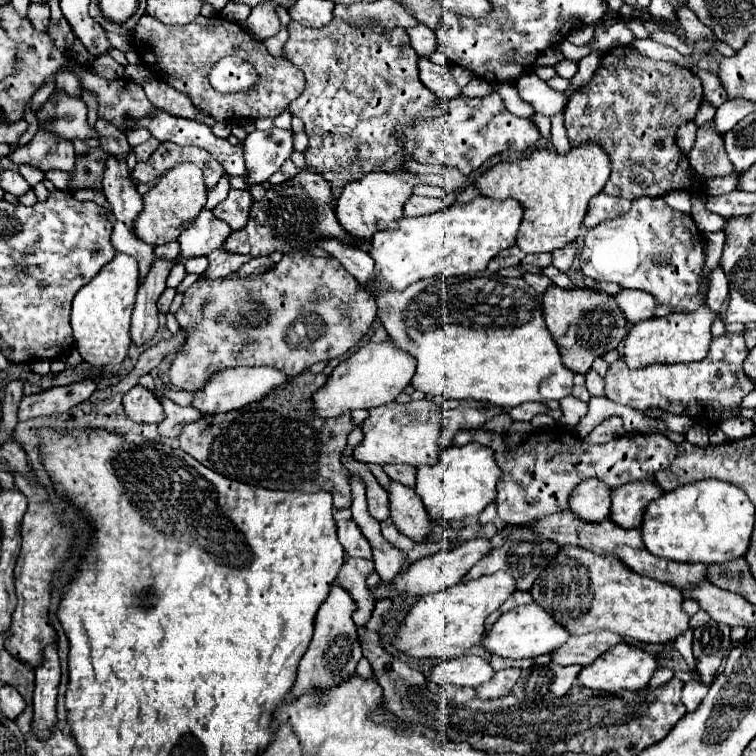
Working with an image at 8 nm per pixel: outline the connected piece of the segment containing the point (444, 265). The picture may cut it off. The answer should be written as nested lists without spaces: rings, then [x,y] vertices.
[[[477,196],[469,204],[453,202],[449,208],[429,216],[401,218],[397,220],[397,230],[383,230],[371,238],[369,254],[375,260],[375,278],[383,290],[401,292],[423,278],[459,276],[485,270],[491,258],[515,244],[519,222],[519,202],[493,202],[485,196]]]

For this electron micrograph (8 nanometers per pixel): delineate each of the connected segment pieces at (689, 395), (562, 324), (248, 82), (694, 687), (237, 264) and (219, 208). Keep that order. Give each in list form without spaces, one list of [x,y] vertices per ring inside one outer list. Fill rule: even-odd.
[[[723,334],[713,338],[709,354],[701,362],[689,366],[649,366],[649,370],[629,370],[625,360],[613,362],[605,376],[605,396],[617,404],[631,406],[635,410],[659,408],[669,414],[689,416],[703,424],[719,424],[719,420],[731,418],[733,408],[753,390],[753,382],[743,372],[747,348],[743,334]]]
[[[551,286],[543,294],[543,316],[549,332],[553,334],[553,340],[559,346],[563,366],[579,374],[587,374],[593,360],[609,350],[615,350],[627,334],[627,322],[625,318],[621,318],[621,312],[617,310],[617,302],[613,302],[613,296],[599,294],[591,288],[563,290],[559,286]]]
[[[229,56],[213,66],[209,82],[217,92],[241,92],[249,90],[257,82],[257,72],[249,66],[249,62]]]
[[[689,680],[685,686],[683,686],[683,704],[687,706],[687,708],[697,708],[699,704],[701,704],[701,698],[705,698],[705,694],[707,694],[707,688],[705,686],[701,686],[701,682],[697,682],[697,680]]]
[[[215,250],[209,256],[209,268],[205,272],[205,278],[221,278],[221,276],[229,276],[231,272],[237,272],[245,262],[249,262],[253,256],[241,256],[241,254],[231,254],[225,250]]]
[[[231,190],[227,200],[213,208],[213,216],[229,224],[229,228],[241,230],[247,224],[247,214],[251,208],[251,194],[247,190]]]

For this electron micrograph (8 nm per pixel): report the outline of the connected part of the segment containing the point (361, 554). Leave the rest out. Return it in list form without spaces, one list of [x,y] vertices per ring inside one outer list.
[[[335,510],[335,524],[339,542],[345,548],[347,556],[353,558],[371,558],[371,546],[367,538],[361,534],[359,526],[351,518],[351,510]]]

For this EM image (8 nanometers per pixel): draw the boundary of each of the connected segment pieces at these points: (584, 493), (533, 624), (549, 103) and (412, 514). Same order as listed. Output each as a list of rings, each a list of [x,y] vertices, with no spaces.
[[[583,480],[569,498],[569,510],[583,522],[603,522],[609,518],[609,494],[601,480]]]
[[[527,604],[501,614],[501,618],[487,630],[481,646],[489,654],[497,654],[501,658],[537,658],[541,654],[551,654],[565,644],[567,638],[569,634],[565,634],[565,630],[561,630],[561,626],[557,626],[553,618],[545,614],[545,610],[541,610],[537,604]]]
[[[527,72],[523,74],[517,82],[515,82],[519,96],[533,106],[535,114],[543,114],[553,118],[555,114],[563,112],[565,104],[567,104],[567,96],[563,92],[557,92],[553,88],[547,86],[545,80],[541,80],[537,74]]]
[[[391,482],[389,508],[391,508],[391,520],[399,532],[403,532],[413,542],[427,540],[427,536],[431,534],[429,516],[421,498],[415,494],[413,488]]]

